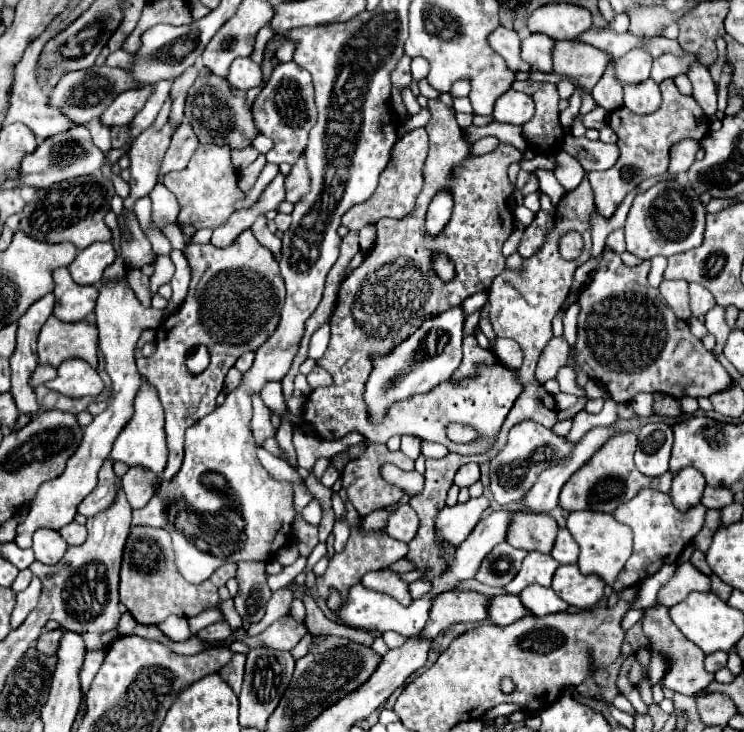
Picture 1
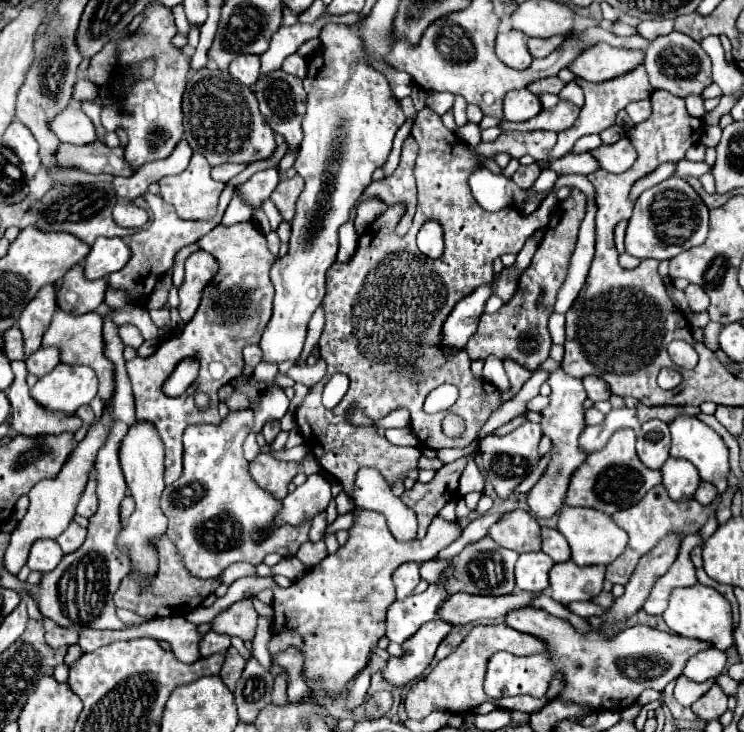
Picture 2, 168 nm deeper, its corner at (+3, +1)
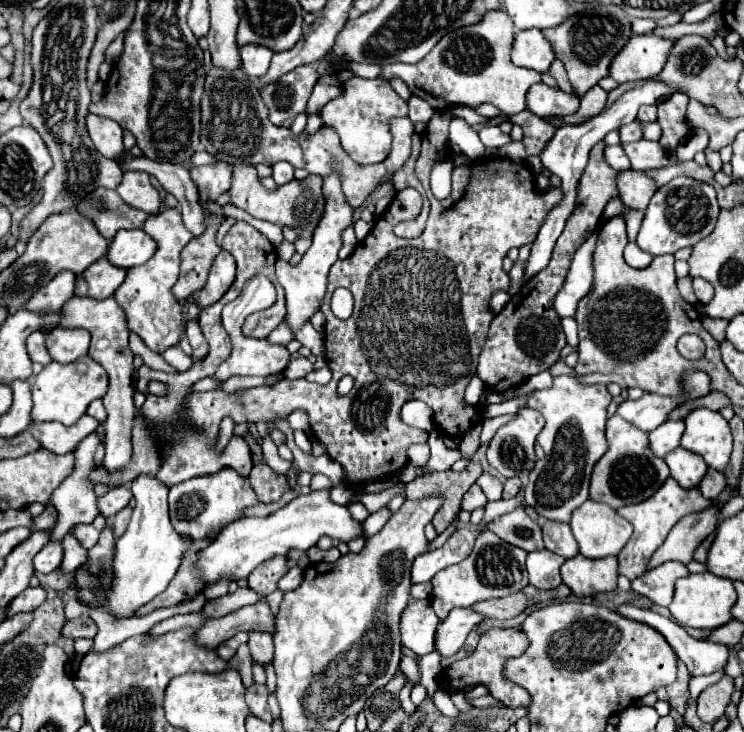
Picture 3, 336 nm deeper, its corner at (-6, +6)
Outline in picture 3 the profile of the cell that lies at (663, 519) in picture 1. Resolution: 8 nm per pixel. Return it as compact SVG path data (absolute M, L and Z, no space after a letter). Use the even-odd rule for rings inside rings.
M667 479L667 483L655 493L651 495L647 501L637 503L637 505L629 505L629 507L621 507L619 515L625 517L631 525L633 525L633 535L627 541L627 545L621 549L621 553L617 555L619 559L619 573L625 575L627 579L637 579L647 571L647 563L651 559L651 555L657 551L657 547L665 541L665 537L669 535L669 531L673 529L673 525L695 511L703 511L705 507L711 507L713 501L703 499L701 491L695 489L683 489L675 479Z

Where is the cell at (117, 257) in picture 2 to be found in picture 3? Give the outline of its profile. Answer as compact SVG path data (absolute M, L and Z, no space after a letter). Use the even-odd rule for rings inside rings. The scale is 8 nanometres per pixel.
M143 229L119 231L109 245L107 259L117 267L137 267L157 251L157 241Z

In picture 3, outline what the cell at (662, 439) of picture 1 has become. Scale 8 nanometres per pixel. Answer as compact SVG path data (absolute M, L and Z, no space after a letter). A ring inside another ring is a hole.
M665 421L661 427L657 427L657 429L653 429L649 433L651 451L657 457L665 457L669 451L679 447L683 431L685 431L685 423L683 421Z

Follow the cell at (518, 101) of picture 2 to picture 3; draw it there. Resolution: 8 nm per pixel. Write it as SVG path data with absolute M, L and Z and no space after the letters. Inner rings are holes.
M545 83L533 85L527 95L527 109L543 119L553 115L571 115L577 107L577 95L567 95L557 87L547 87Z

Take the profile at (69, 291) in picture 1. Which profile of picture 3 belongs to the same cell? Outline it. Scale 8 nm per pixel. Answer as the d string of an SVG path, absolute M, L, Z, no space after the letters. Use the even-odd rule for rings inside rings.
M107 257L89 265L81 275L77 275L75 295L79 297L93 297L93 299L107 299L111 297L117 287L123 283L127 269L115 267L109 263Z

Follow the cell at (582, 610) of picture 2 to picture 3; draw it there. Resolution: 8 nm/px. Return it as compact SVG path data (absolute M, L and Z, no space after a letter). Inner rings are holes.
M623 605L617 609L623 617L629 617L633 621L647 623L649 627L661 631L661 635L667 639L667 643L673 647L677 657L687 665L691 675L709 675L715 673L717 669L723 669L727 663L727 647L721 643L711 643L711 641L697 641L687 635L687 631L675 623L673 619L667 619L655 611L633 607L633 605Z

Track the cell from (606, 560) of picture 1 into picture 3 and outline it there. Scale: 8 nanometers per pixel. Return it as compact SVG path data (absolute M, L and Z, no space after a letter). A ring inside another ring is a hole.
M585 501L573 511L571 529L579 543L579 553L591 559L617 555L631 537L631 523L613 507Z

